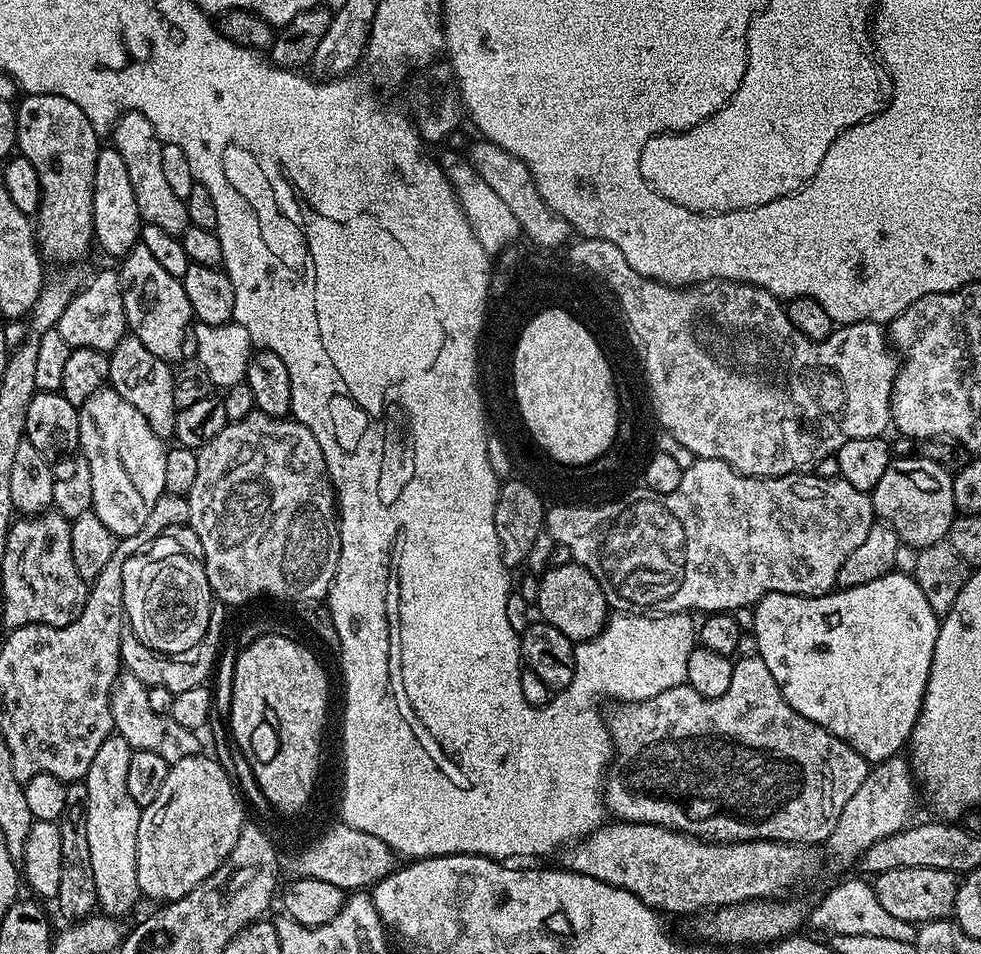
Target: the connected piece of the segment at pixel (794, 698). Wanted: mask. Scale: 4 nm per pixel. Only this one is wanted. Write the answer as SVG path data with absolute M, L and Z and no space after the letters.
M893 570L887 572L882 578L874 578L874 582L866 582L866 586L854 586L853 588L841 588L826 592L822 596L795 596L794 594L782 594L781 592L768 592L754 605L751 613L751 631L756 637L756 650L762 662L774 674L774 682L778 682L778 690L782 690L782 698L790 702L790 706L798 714L802 714L810 722L825 728L830 734L834 734L842 742L846 742L858 755L869 762L888 760L891 756L901 751L900 747L907 745L912 738L912 731L916 725L916 719L924 705L924 691L930 670L930 662L934 658L934 642L938 642L938 630L941 617L932 609L930 602L918 590L918 582L907 571Z

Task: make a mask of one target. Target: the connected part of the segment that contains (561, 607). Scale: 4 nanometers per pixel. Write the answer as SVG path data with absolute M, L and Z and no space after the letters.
M575 562L571 564L563 564L557 568L549 567L547 571L539 577L540 585L536 588L536 604L534 600L534 608L540 611L539 619L543 623L554 626L558 630L562 630L562 634L566 634L566 638L570 638L573 642L581 642L580 640L592 640L603 633L610 609L606 602L606 594L602 590L602 586L592 577L590 570L586 570L581 564Z

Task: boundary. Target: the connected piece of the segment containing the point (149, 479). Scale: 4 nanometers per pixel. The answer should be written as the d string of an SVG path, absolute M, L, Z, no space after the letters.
M105 386L94 390L86 402L79 405L80 421L78 430L80 431L79 451L90 462L90 482L94 486L92 491L92 511L102 518L102 523L107 526L117 538L123 538L130 534L138 534L142 530L142 525L146 522L146 517L150 515L150 510L154 510L154 502L165 495L166 486L166 444L161 437L150 430L150 424L122 394L118 394L111 388Z

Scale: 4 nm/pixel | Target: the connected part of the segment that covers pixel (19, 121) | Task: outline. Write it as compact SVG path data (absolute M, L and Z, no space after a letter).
M30 95L23 97L16 108L17 149L28 160L31 171L41 185L41 201L68 201L70 190L81 185L94 185L94 168L98 151L96 130L90 122L91 117L80 110L77 103L70 102L62 95Z

